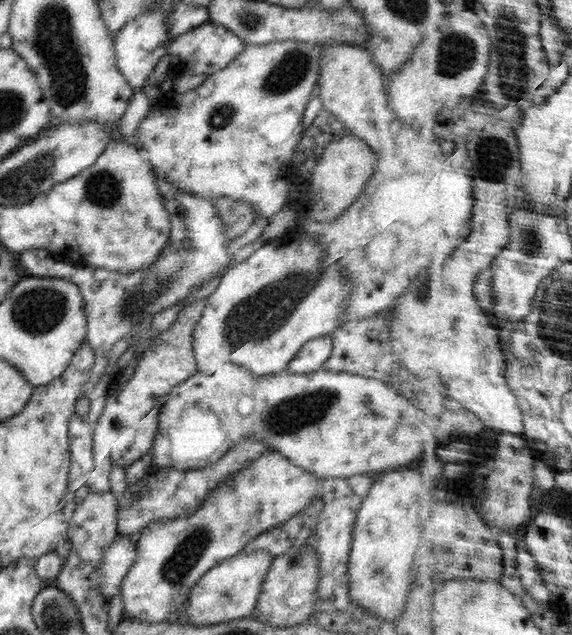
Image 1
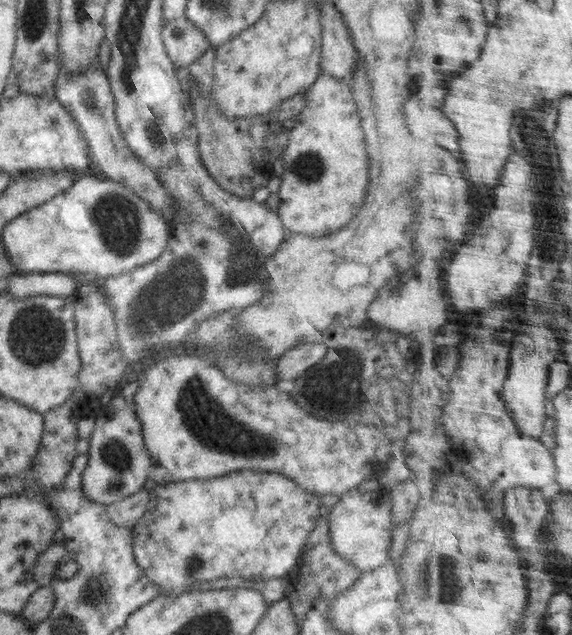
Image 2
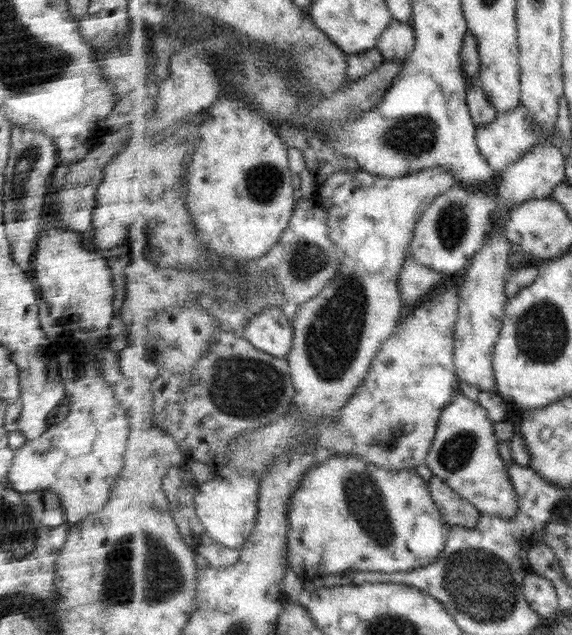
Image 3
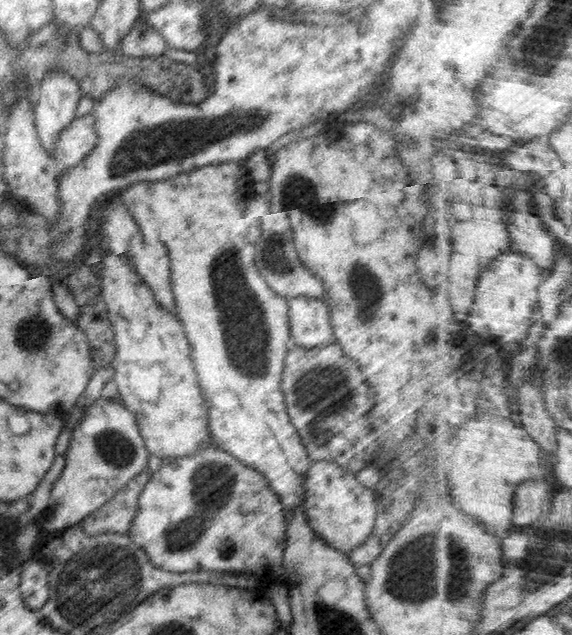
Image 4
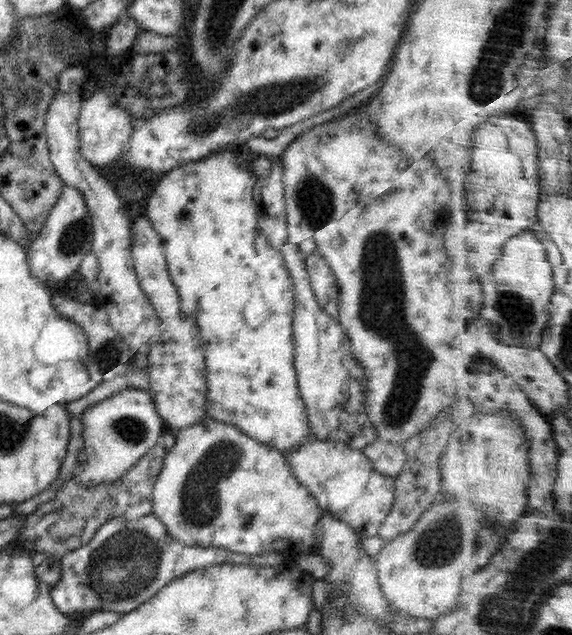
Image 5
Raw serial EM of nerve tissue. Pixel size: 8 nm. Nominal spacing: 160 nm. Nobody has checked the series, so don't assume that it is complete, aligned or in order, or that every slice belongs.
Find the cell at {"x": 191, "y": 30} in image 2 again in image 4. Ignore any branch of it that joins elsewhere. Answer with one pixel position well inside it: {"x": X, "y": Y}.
{"x": 142, "y": 41}

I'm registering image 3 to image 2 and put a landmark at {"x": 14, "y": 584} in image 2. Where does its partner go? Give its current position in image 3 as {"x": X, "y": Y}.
{"x": 558, "y": 577}

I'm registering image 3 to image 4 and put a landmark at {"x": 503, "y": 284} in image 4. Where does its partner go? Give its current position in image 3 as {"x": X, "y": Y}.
{"x": 76, "y": 285}

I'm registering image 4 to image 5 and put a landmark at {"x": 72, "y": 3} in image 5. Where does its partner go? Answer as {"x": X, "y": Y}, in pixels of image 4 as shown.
{"x": 65, "y": 12}

